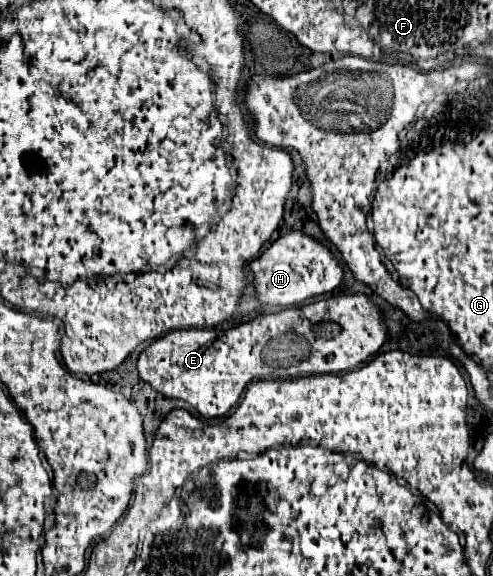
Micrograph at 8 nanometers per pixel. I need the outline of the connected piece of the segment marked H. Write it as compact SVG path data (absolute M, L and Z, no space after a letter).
M292 231L288 235L278 237L260 257L250 261L250 271L254 275L258 301L264 305L278 307L298 305L306 299L330 293L342 281L342 269L334 255L302 231Z

